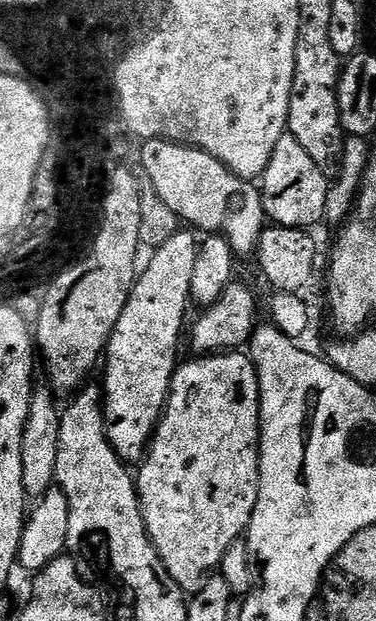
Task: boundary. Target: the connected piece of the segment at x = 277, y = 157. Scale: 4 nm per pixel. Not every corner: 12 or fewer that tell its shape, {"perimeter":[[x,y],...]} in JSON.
{"perimeter":[[282,137],[260,178],[276,225],[309,230],[325,218],[328,175]]}

